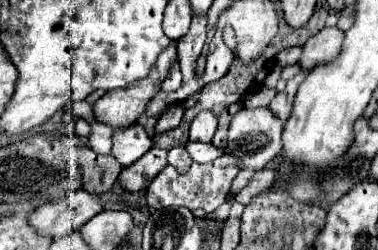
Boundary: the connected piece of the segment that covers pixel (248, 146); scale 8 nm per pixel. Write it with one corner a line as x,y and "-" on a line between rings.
261,107
261,109
241,109
229,125
229,135
227,135
227,149
229,153
233,153
235,157
239,157
239,173
231,185
231,193
239,193
247,181
251,179
251,173
255,173
255,169
263,169
271,159
277,157
277,153
281,151
281,133
283,133
283,121
279,121
275,117
275,113
271,113
269,107

